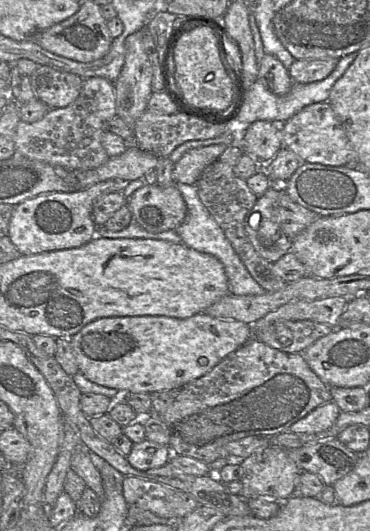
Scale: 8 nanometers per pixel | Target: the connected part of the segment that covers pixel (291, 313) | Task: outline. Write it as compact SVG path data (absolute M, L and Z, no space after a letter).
M328 297L313 301L297 300L286 303L267 313L256 322L249 324L252 335L257 329L269 326L277 320L310 320L337 328L338 320L347 306L348 298Z

